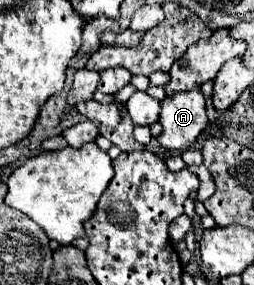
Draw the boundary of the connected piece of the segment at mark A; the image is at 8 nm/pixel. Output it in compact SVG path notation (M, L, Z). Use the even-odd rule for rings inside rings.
M200 87L186 93L174 93L174 97L162 99L160 121L162 133L156 137L164 149L188 149L194 145L198 135L206 129L206 97Z

